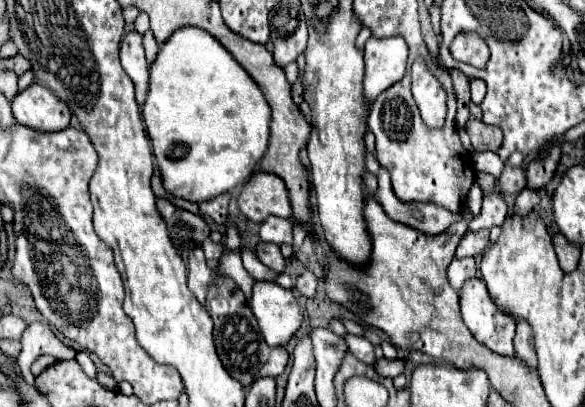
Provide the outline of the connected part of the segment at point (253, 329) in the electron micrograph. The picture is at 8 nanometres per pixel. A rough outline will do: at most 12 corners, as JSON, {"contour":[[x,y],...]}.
{"contour":[[237,286],[213,312],[223,366],[249,388],[283,374],[289,354],[265,344]]}

